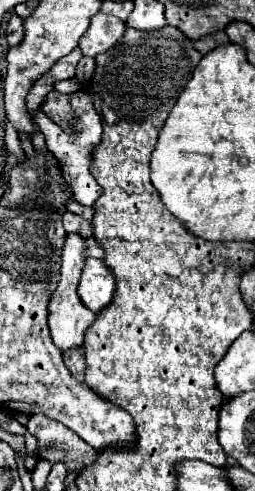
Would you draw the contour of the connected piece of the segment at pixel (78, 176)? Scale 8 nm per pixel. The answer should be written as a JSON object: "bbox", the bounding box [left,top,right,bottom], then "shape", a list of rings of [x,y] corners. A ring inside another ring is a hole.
{"bbox":[35,90,101,206],"shape":[[[83,90],[75,92],[73,98],[71,98],[71,106],[75,110],[75,120],[73,120],[73,126],[75,126],[75,134],[69,134],[65,130],[61,130],[55,122],[51,122],[51,118],[47,118],[41,110],[37,112],[35,116],[35,124],[41,128],[43,136],[45,136],[45,144],[47,144],[47,150],[59,160],[61,168],[63,168],[63,176],[67,178],[67,182],[71,184],[73,188],[73,194],[75,194],[75,200],[81,204],[81,206],[93,206],[95,198],[101,196],[101,188],[99,184],[95,182],[95,178],[91,176],[89,172],[89,162],[91,162],[91,150],[95,144],[99,144],[101,140],[101,118],[99,114],[95,112],[93,108],[93,100],[89,94],[85,94]]]}

